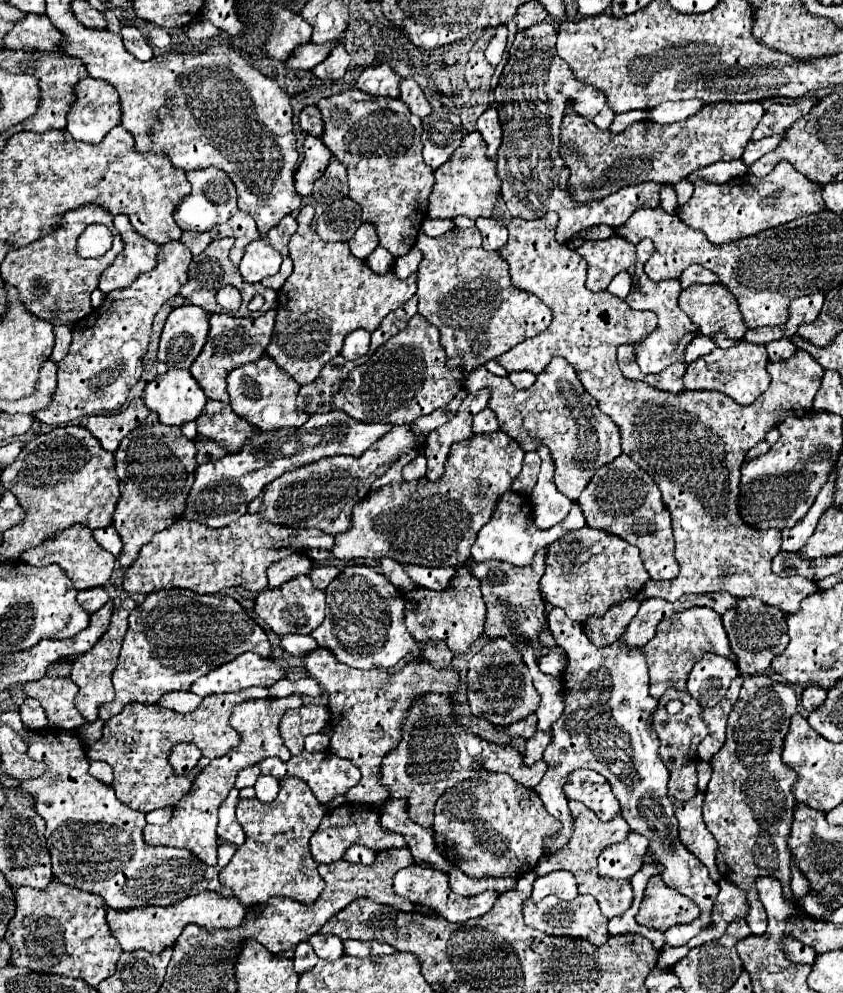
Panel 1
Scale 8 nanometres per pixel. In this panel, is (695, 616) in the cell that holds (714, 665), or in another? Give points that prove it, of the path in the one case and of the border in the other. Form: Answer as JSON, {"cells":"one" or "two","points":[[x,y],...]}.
{"cells":"two","points":[[689,675],[696,661],[699,661],[702,653],[706,651],[729,657],[729,660],[736,662]]}

